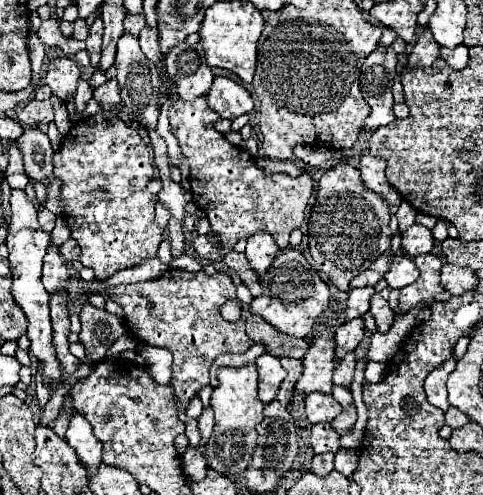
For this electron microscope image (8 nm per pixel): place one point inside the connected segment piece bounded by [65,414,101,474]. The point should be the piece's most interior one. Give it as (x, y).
(80, 435)

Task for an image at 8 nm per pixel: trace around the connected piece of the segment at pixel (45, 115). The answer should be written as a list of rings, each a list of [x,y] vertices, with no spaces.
[[[31,100],[21,112],[19,112],[19,122],[23,126],[37,126],[37,124],[49,124],[53,120],[53,106],[49,100],[39,102]]]

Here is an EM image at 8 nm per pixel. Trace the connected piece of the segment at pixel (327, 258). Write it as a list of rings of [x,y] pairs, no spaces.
[[[337,164],[321,176],[307,228],[313,268],[339,290],[347,290],[349,280],[367,270],[391,244],[387,202],[363,184],[359,170],[349,164]]]

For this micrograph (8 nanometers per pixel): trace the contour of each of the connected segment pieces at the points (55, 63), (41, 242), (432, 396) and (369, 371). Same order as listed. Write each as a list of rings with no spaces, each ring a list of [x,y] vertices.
[[[55,58],[55,60],[49,62],[45,82],[53,90],[53,94],[57,98],[61,98],[63,102],[67,102],[75,96],[77,80],[79,80],[79,68],[77,68],[75,60]]]
[[[13,190],[11,192],[11,224],[9,224],[9,234],[7,234],[7,248],[9,248],[9,262],[11,262],[11,274],[13,274],[13,288],[11,294],[15,302],[23,308],[27,320],[29,320],[29,330],[27,336],[31,340],[31,352],[35,358],[43,360],[43,378],[49,380],[59,380],[59,362],[55,360],[53,352],[53,336],[51,336],[51,318],[49,318],[49,292],[41,284],[41,264],[43,256],[49,246],[49,234],[45,234],[37,222],[37,210],[33,204],[27,200],[23,190]]]
[[[451,356],[451,358],[445,360],[443,364],[439,364],[439,368],[435,368],[433,372],[429,372],[429,376],[425,378],[425,392],[427,392],[427,398],[431,400],[433,406],[441,408],[443,412],[449,408],[445,382],[447,382],[449,372],[455,368],[455,362],[457,362],[455,356]]]
[[[367,362],[367,368],[365,368],[365,380],[367,382],[381,382],[385,378],[385,372],[387,372],[387,366],[385,364],[379,364],[379,362]]]

